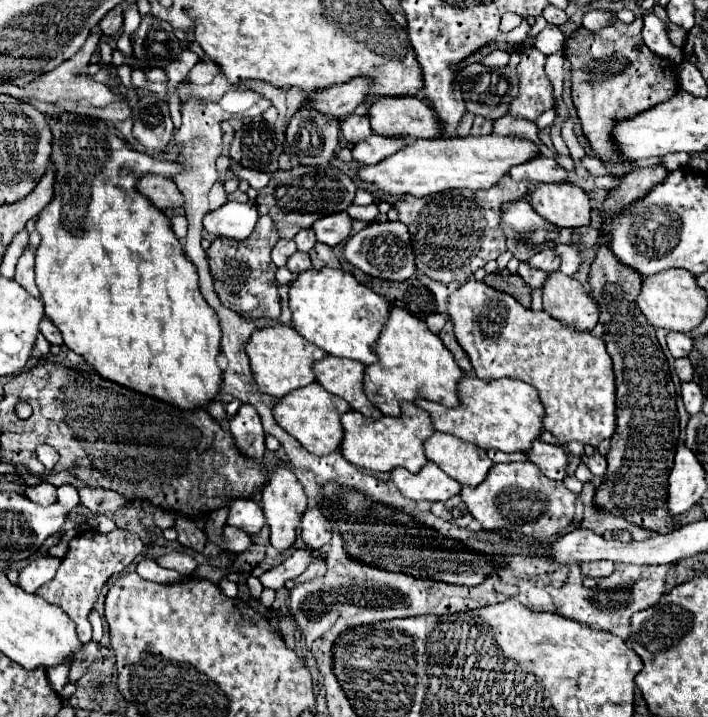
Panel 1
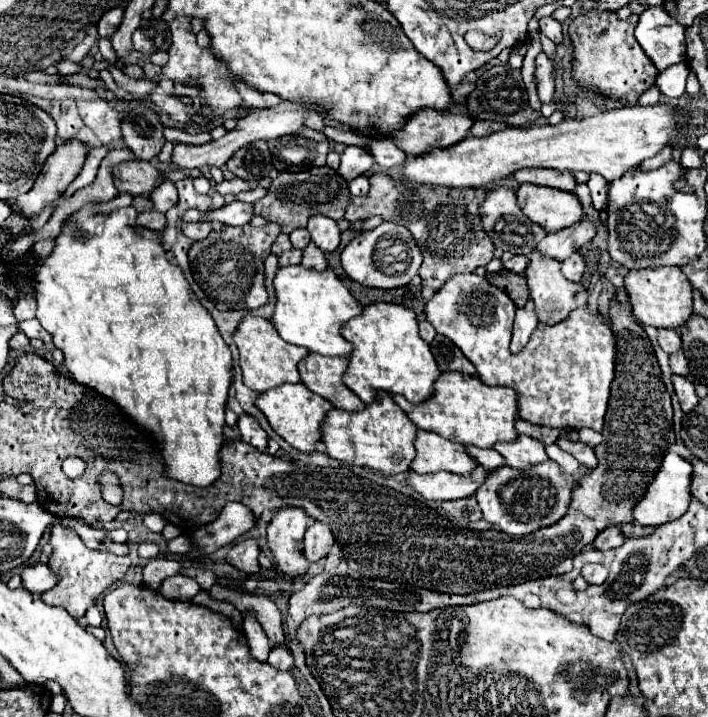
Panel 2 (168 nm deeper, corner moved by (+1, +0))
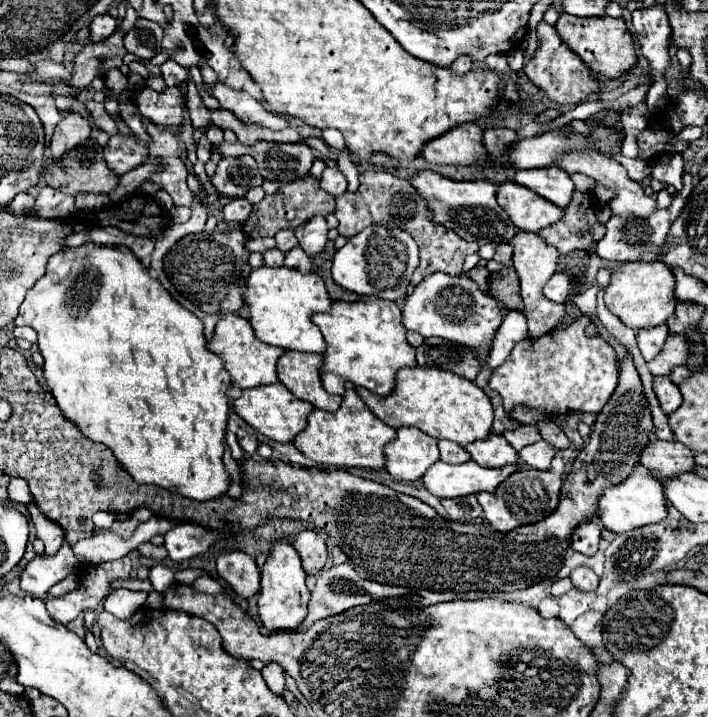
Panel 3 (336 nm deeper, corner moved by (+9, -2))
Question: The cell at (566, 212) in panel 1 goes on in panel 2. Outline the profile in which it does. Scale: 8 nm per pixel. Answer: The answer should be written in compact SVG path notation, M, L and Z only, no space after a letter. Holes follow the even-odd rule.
M521 185L517 189L521 211L547 231L559 231L583 219L583 205L575 193L541 185Z

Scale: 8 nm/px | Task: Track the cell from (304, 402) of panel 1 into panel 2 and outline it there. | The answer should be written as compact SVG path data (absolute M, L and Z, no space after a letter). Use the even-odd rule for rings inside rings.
M303 383L297 385L279 385L271 391L265 391L257 397L257 407L267 417L269 425L277 435L281 435L291 447L303 453L311 453L317 449L317 443L321 441L321 427L325 421L325 415L333 409L333 405L323 399L321 395L309 391Z

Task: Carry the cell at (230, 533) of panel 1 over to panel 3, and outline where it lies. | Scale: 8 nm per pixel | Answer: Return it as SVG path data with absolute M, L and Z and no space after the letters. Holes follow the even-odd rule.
M223 553L217 559L217 573L243 599L251 599L261 589L261 571L255 565L255 559L247 553Z

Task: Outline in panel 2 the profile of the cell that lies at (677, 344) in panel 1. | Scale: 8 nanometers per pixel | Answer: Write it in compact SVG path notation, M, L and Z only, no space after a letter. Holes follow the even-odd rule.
M661 329L659 331L659 345L665 353L675 353L681 349L681 335L679 331L673 331L673 329Z

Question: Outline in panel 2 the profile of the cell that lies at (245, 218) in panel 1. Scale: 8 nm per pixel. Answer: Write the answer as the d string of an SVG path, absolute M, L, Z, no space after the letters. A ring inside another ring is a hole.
M233 201L229 205L205 213L205 219L209 223L221 223L221 225L245 225L249 223L251 217L253 217L253 205L241 201Z

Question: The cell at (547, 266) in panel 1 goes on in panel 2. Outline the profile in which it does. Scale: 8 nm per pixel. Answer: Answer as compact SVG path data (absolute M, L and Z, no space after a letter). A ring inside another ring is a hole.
M579 221L567 229L561 229L557 233L549 233L539 245L537 251L545 257L565 261L573 251L581 249L585 243L589 243L595 237L595 227L587 221Z

